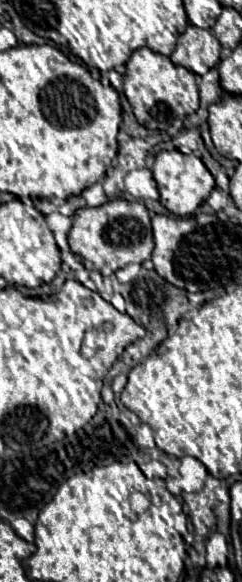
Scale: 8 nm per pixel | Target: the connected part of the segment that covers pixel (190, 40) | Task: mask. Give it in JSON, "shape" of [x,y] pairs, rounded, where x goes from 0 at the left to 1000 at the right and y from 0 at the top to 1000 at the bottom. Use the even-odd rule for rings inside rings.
{"shape":[[[781,41],[731,65],[731,82],[698,96],[715,110],[740,110],[798,125],[839,131],[872,120],[913,96],[905,69],[839,48]]]}

